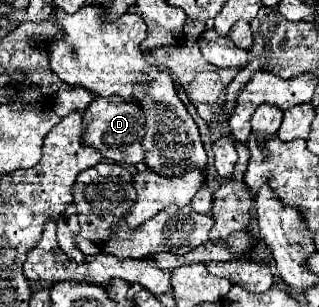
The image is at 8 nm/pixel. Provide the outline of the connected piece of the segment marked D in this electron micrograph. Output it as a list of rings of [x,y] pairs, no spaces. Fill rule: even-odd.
[[[95,97],[83,115],[83,145],[95,147],[103,159],[119,161],[121,165],[133,167],[145,159],[143,145],[139,143],[145,133],[145,117],[139,105],[127,103],[121,97]]]

